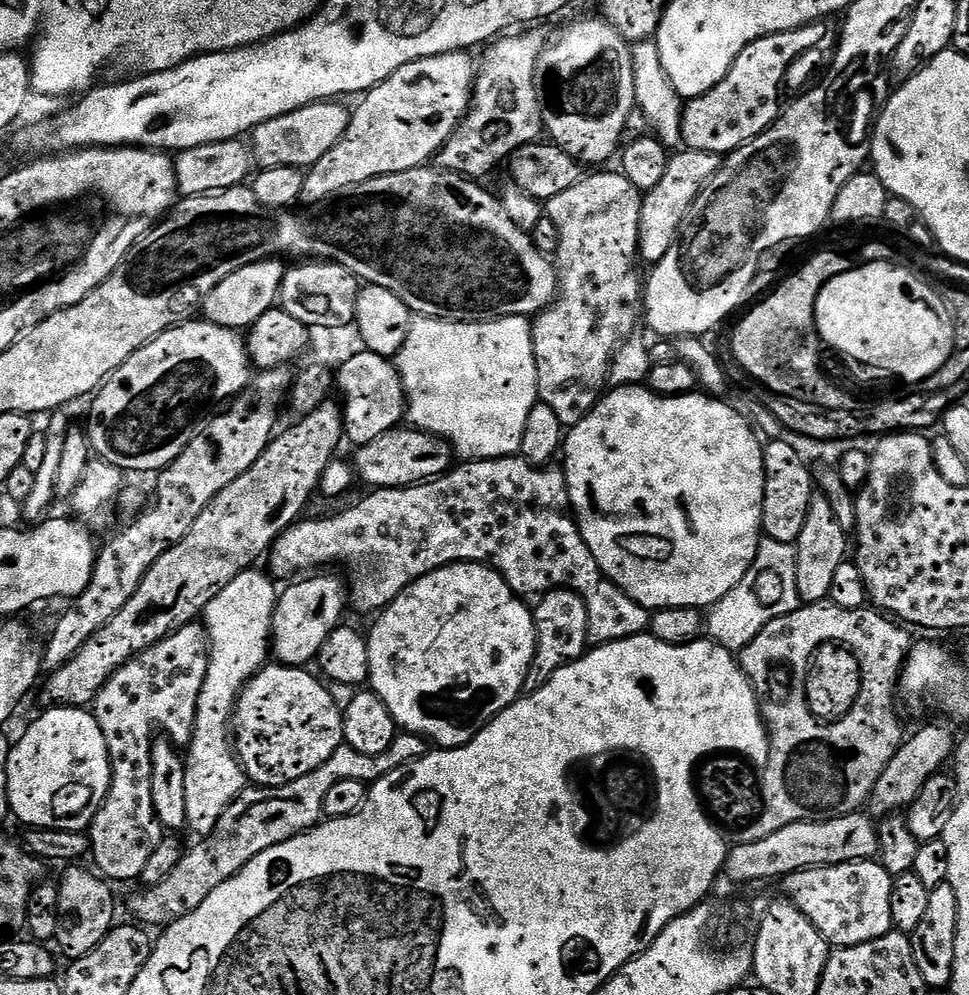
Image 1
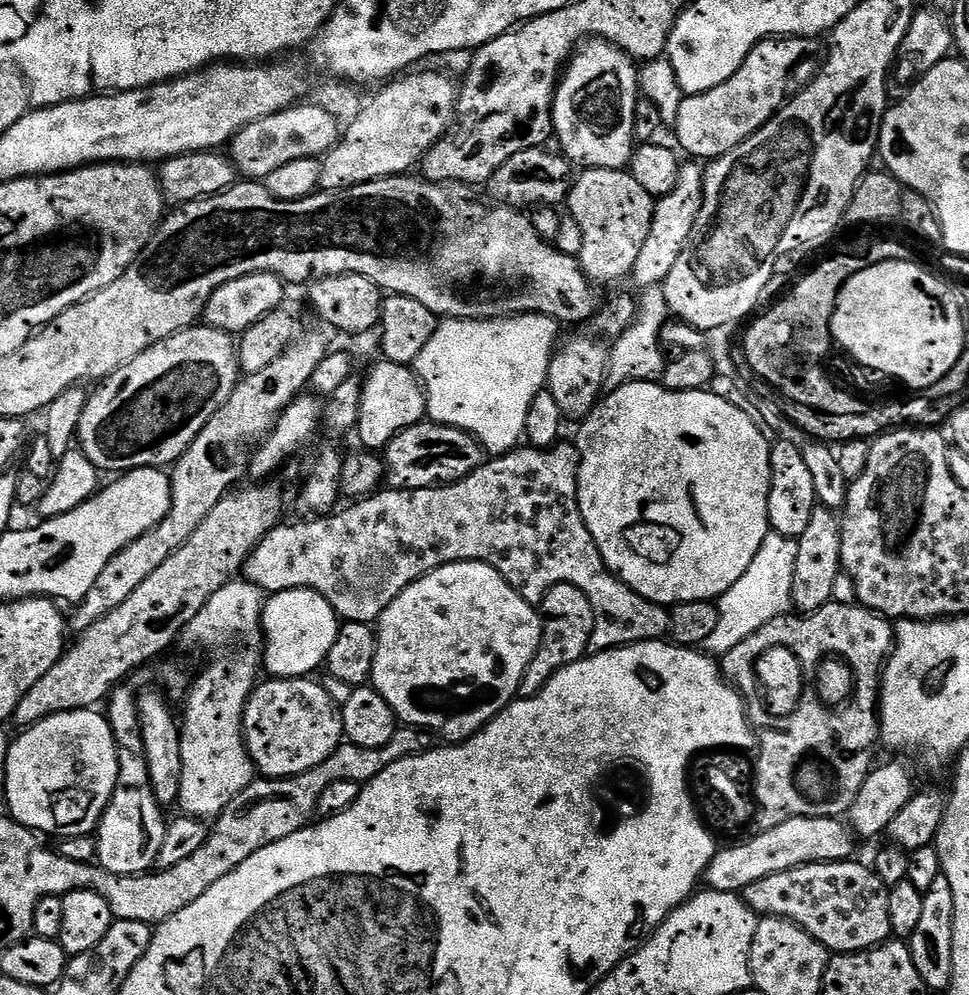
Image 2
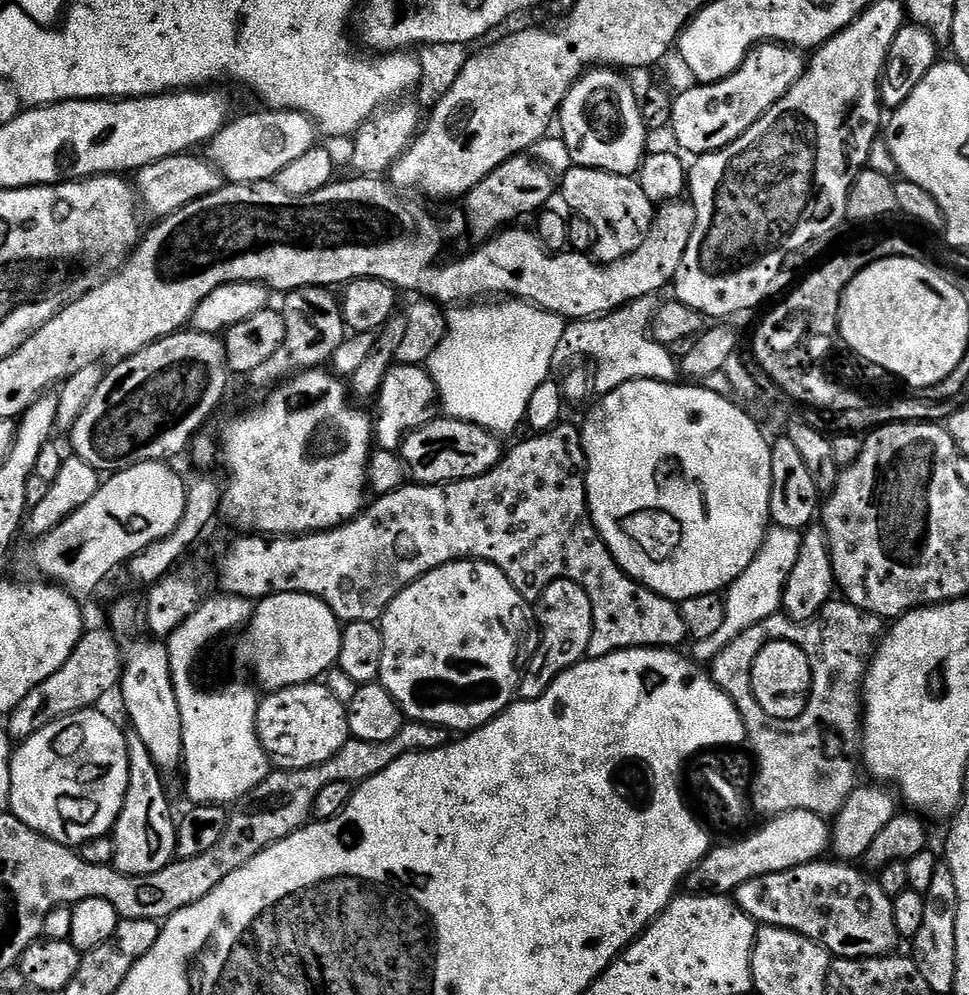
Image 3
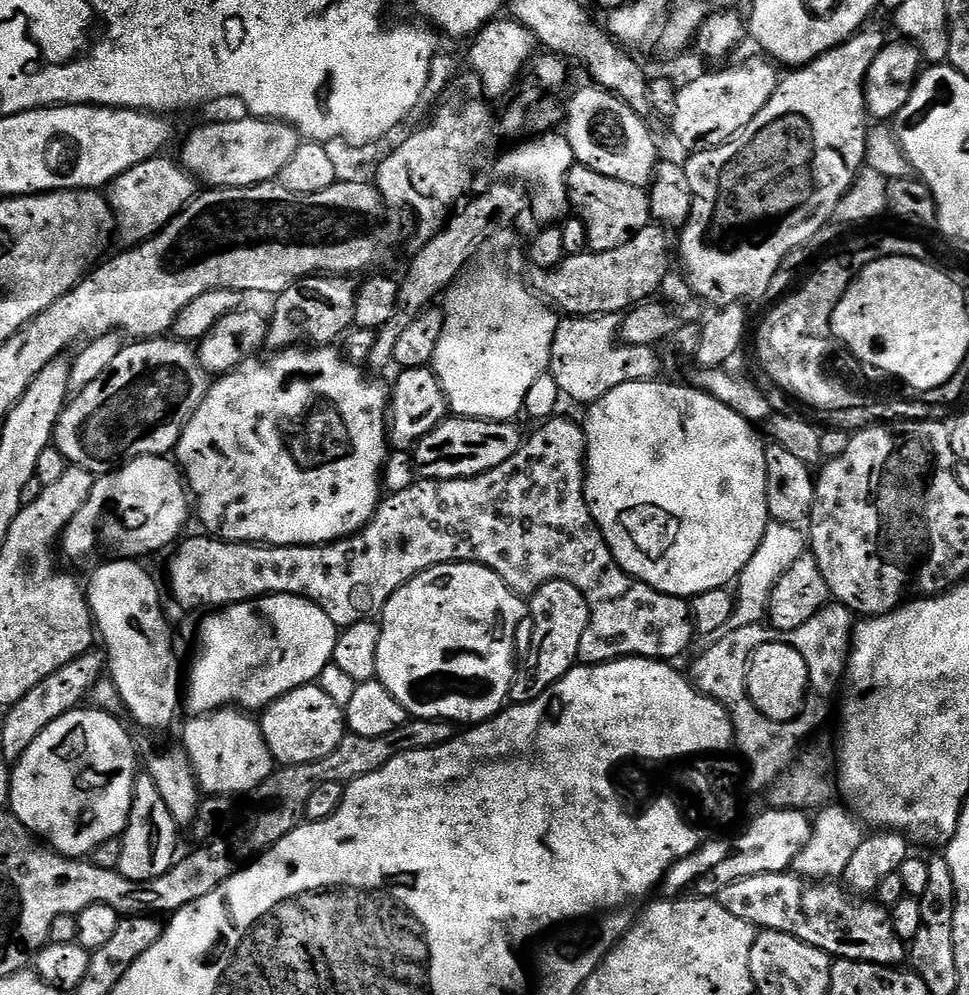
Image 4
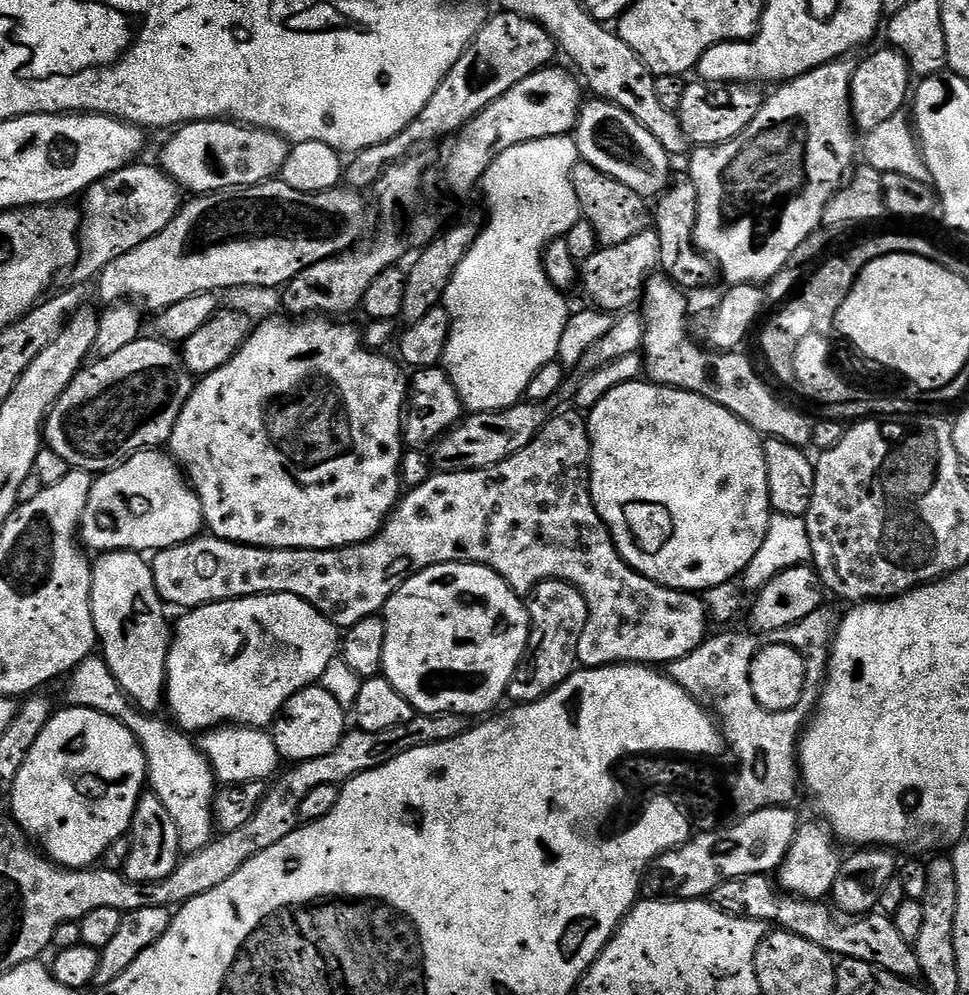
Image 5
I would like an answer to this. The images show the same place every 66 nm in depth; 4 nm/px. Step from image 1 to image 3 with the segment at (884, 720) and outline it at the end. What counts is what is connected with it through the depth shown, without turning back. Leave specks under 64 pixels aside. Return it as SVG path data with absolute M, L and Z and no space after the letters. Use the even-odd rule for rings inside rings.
M843 598L833 599L820 611L820 615L814 620L797 622L783 614L777 614L758 622L758 626L750 626L734 642L710 662L710 675L721 690L734 702L738 714L744 723L744 734L747 747L752 747L756 755L756 768L754 764L754 779L750 784L753 809L758 813L765 812L765 817L775 818L794 810L806 810L817 812L818 815L828 818L839 812L844 803L851 796L851 792L857 788L856 768L858 772L858 741L862 736L862 681L864 673L870 663L870 657L874 651L874 645L886 631L886 624L879 616L869 616L854 607ZM775 640L788 640L796 643L810 656L812 667L813 693L821 692L828 696L831 692L837 692L836 705L828 704L824 696L808 696L808 704L805 712L792 721L776 721L768 717L762 710L751 689L751 667L754 658L767 643Z

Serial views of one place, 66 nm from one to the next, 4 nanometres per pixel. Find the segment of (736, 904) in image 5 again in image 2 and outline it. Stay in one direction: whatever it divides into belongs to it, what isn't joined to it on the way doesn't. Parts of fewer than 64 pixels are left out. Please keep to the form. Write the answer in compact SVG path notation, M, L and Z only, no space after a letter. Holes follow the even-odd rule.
M849 858L782 870L746 886L742 895L757 917L780 916L794 922L829 953L866 952L892 936L889 888L878 878L875 867L854 861Z

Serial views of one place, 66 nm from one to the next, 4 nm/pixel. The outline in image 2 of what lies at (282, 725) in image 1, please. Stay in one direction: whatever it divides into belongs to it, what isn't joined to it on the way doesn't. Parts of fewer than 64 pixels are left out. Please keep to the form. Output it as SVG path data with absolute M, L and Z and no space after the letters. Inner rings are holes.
M268 678L257 683L248 705L244 708L244 744L256 765L261 777L284 780L288 776L297 776L330 758L333 750L344 740L344 723L340 721L340 708L330 698L323 683L312 678L282 680Z

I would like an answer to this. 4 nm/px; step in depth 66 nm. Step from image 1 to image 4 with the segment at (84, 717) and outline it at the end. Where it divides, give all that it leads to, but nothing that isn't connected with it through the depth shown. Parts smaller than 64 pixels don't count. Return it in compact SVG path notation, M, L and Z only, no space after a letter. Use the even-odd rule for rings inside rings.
M81 706L74 709L73 712L62 714L62 718L50 722L50 726L46 726L46 730L42 730L42 734L38 734L38 738L34 738L34 743L26 750L26 754L22 754L22 758L15 761L14 767L11 769L10 811L12 815L17 816L32 831L33 836L64 856L88 858L96 847L101 846L102 842L107 842L115 836L123 836L128 825L128 815L132 809L134 786L138 775L138 769L136 769L136 744L132 741L131 734L116 720L119 719L113 713L101 712L95 706Z

